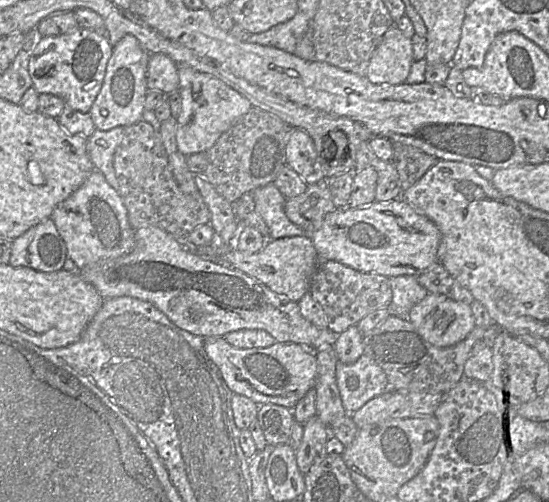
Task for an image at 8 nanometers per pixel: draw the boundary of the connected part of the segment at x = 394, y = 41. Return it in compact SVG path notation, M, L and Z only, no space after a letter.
M395 25L383 35L370 58L366 78L373 84L398 85L406 81L414 61L411 38L407 38Z

